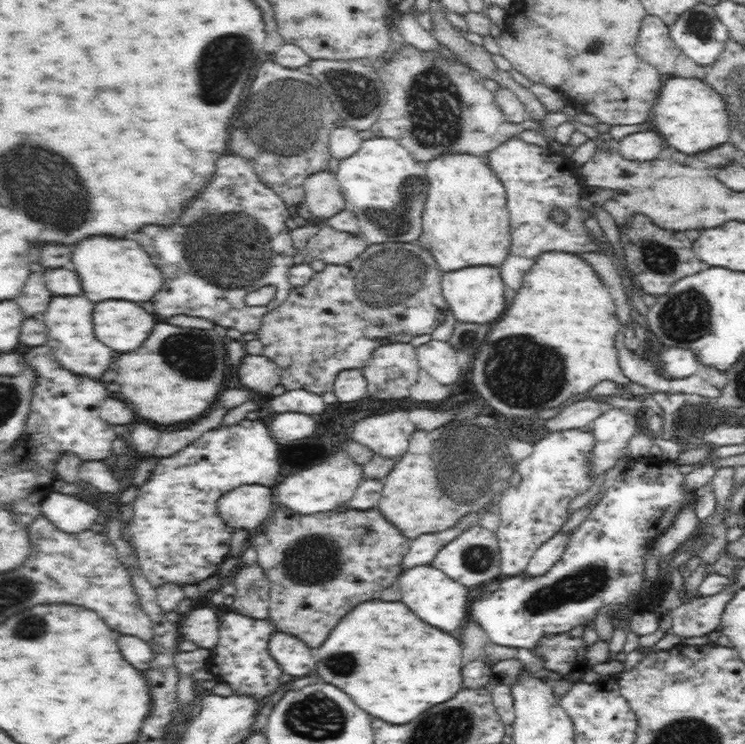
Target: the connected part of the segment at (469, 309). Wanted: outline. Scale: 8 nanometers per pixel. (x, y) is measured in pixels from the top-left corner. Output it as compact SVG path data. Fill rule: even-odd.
M468 267L442 275L442 296L458 322L488 324L501 318L507 307L500 272L492 267Z

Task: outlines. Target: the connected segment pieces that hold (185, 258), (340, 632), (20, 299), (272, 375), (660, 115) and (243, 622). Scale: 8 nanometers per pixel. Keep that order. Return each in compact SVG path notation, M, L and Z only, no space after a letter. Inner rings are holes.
M229 153L217 160L216 174L203 191L198 198L189 202L183 215L171 227L164 230L164 227L154 225L128 236L130 240L142 244L158 266L162 264L162 272L166 276L164 290L151 300L154 314L162 316L162 322L170 320L172 316L186 314L206 318L218 326L234 328L242 334L259 334L265 314L279 308L294 288L289 281L290 269L302 260L303 251L294 248L290 236L290 231L294 229L286 226L286 220L290 218L289 205L257 175L253 165L244 157ZM262 286L274 288L274 298L264 306L247 304L246 294Z
M380 598L357 604L339 620L328 638L311 651L312 657L317 660L315 672L325 683L346 692L354 700L354 704L368 714L393 725L408 724L410 720L414 720L414 716L436 704L442 704L444 700L454 698L456 692L463 690L463 678L460 674L464 662L460 644L450 638L450 634L438 628L430 630L401 600L383 601Z
M31 272L21 293L14 300L18 303L26 318L41 318L52 297L53 294L45 285L42 273Z
M246 354L238 368L239 382L255 392L270 393L280 384L280 367L264 355Z
M667 78L661 95L653 106L654 130L663 138L664 145L672 146L690 157L728 143L729 115L722 97L700 79Z
M234 610L224 613L219 628L220 638L217 647L212 650L206 670L214 675L214 679L217 682L228 684L234 695L256 695L257 698L272 695L280 688L282 681L285 679L284 674L280 671L280 667L278 667L278 663L274 662L274 658L268 653L268 638L275 632L276 629L272 627L270 618L266 620L254 620L236 613Z

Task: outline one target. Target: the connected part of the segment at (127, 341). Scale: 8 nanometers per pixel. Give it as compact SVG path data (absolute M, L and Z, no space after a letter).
M128 300L95 303L93 327L98 340L118 352L132 352L142 346L156 326L154 314Z

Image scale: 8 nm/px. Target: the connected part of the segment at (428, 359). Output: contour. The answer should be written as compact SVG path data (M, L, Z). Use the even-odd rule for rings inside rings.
M432 339L416 347L420 368L442 385L453 385L464 366L460 366L456 349L447 341Z

